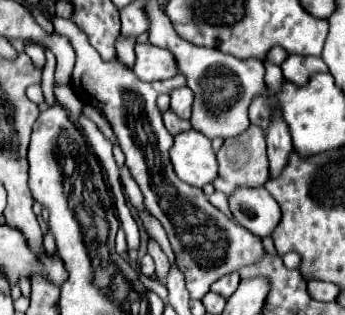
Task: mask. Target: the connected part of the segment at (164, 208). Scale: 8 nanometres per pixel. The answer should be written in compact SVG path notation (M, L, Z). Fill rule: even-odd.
M53 17L53 25L59 35L65 35L71 41L77 53L71 77L73 91L81 97L83 103L97 107L103 113L103 117L111 123L119 145L127 157L125 163L133 179L141 187L147 211L153 217L157 217L167 231L177 259L177 267L185 277L191 299L203 299L213 281L235 271L235 267L255 263L255 259L263 255L263 245L259 237L255 237L239 223L227 219L219 209L215 209L205 199L205 193L199 187L179 181L179 177L175 177L171 169L171 135L163 125L161 111L155 101L161 93L171 93L171 89L185 85L185 77L175 75L171 79L155 83L139 81L135 73L121 61L103 61L99 53L89 45L87 35L73 21Z

